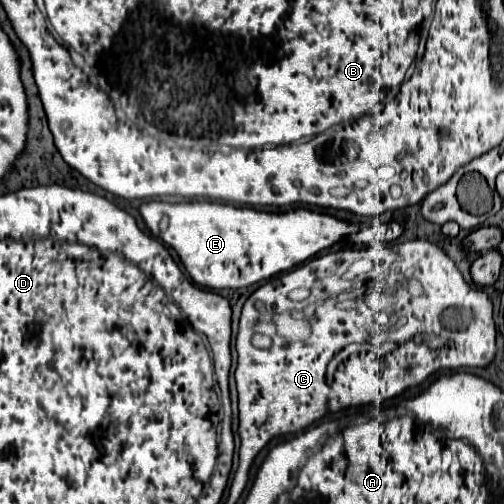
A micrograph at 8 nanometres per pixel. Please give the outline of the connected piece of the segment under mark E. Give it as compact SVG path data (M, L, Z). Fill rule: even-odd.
M148 201L140 205L140 215L154 237L176 249L192 281L206 289L240 289L266 281L308 261L318 251L332 247L348 233L356 231L356 225L308 209L266 213L250 207L208 201L186 201L174 205Z

